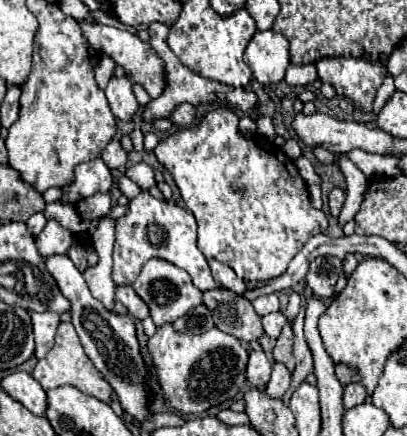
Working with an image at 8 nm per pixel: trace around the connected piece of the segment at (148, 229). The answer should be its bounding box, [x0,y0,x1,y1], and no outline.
[113,190,217,290]

